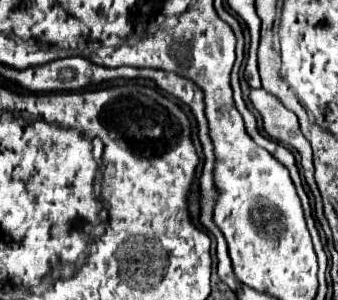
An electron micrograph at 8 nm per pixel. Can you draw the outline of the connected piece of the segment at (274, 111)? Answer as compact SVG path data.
M251 88L249 92L249 98L251 98L251 104L253 108L261 114L263 118L263 128L267 132L269 138L281 142L281 144L287 144L291 148L295 148L299 154L301 154L301 160L303 160L303 176L305 176L305 182L307 186L311 188L313 196L315 196L315 202L317 202L317 208L321 208L321 194L317 190L317 184L315 184L315 176L313 176L313 154L311 154L311 146L309 142L305 140L305 136L301 134L299 130L299 120L297 116L287 110L285 106L281 106L277 102L277 98L273 98L269 92L265 92L263 88Z

